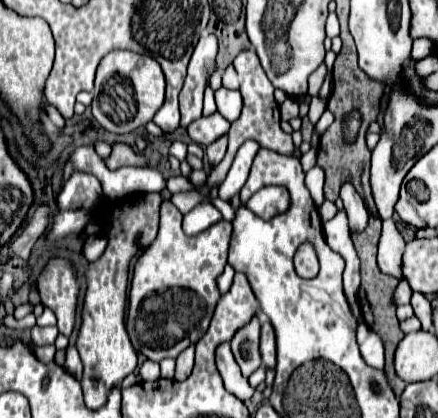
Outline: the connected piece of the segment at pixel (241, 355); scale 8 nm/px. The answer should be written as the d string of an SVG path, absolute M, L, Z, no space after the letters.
M255 315L231 339L231 349L237 365L241 367L243 377L249 377L253 371L257 371L263 365L259 351L259 337L261 337L261 323L259 315Z

